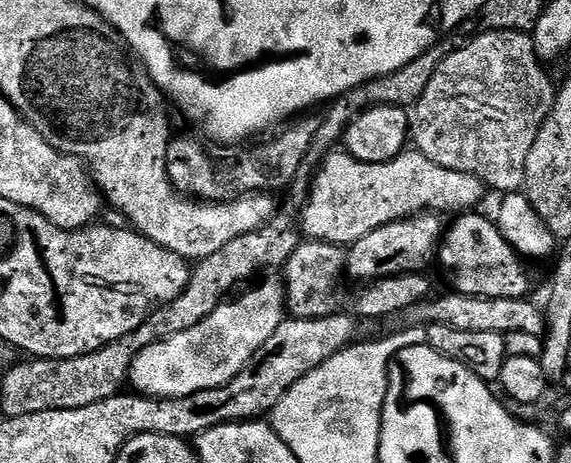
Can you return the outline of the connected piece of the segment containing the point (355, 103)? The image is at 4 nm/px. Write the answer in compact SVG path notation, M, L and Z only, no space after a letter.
M453 37L440 39L438 43L431 45L431 49L427 49L427 53L423 53L419 57L415 57L415 61L403 65L403 69L395 69L395 73L387 73L383 77L367 81L332 100L327 107L329 112L323 117L320 116L317 132L309 150L309 159L313 161L324 159L344 140L345 129L349 122L369 107L395 105L406 109L412 108L413 104L419 101L419 97L423 97L423 89L427 89L427 85L431 85L431 77L435 77L435 69L439 69L441 62L451 53L455 53L458 46L458 40L453 40Z

